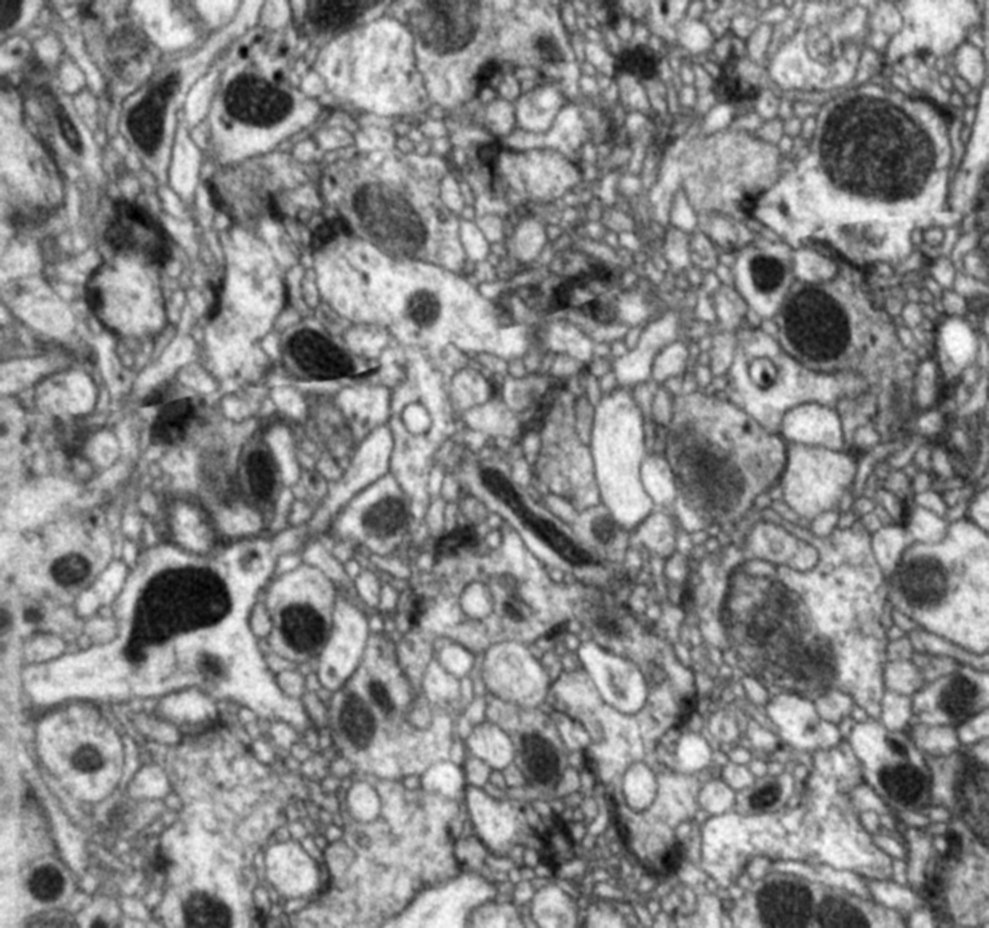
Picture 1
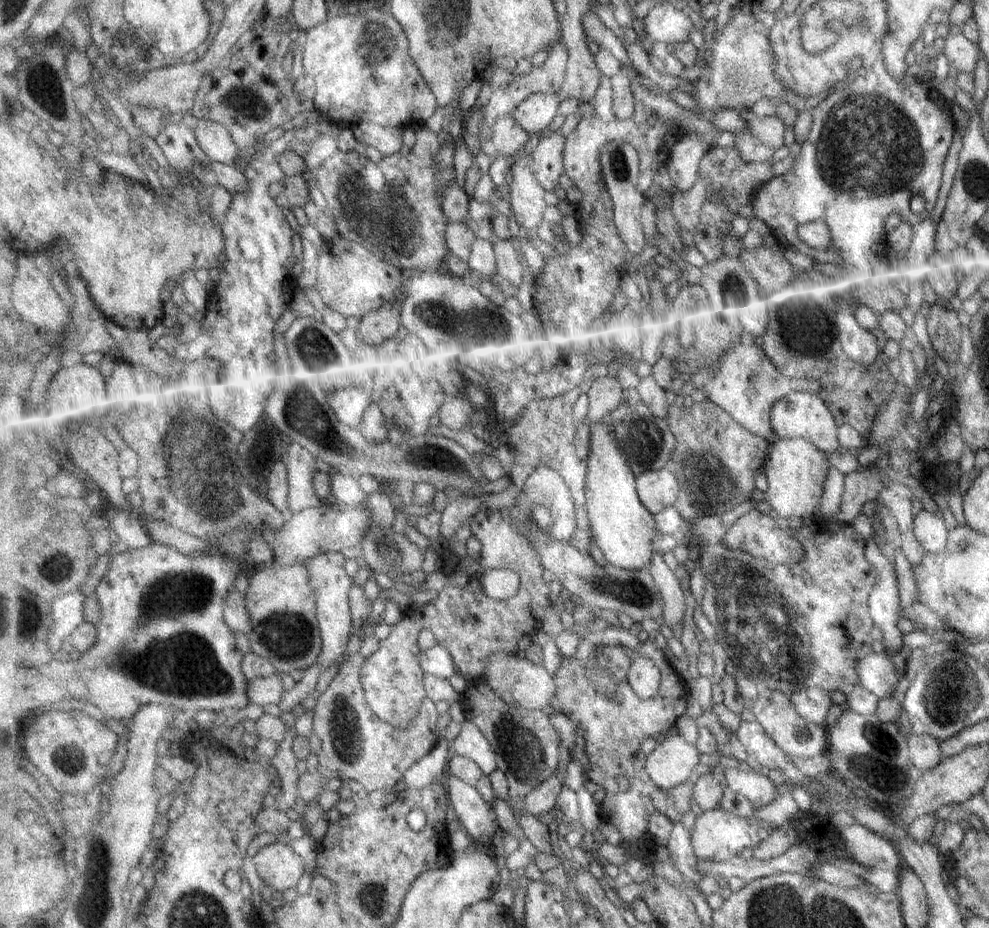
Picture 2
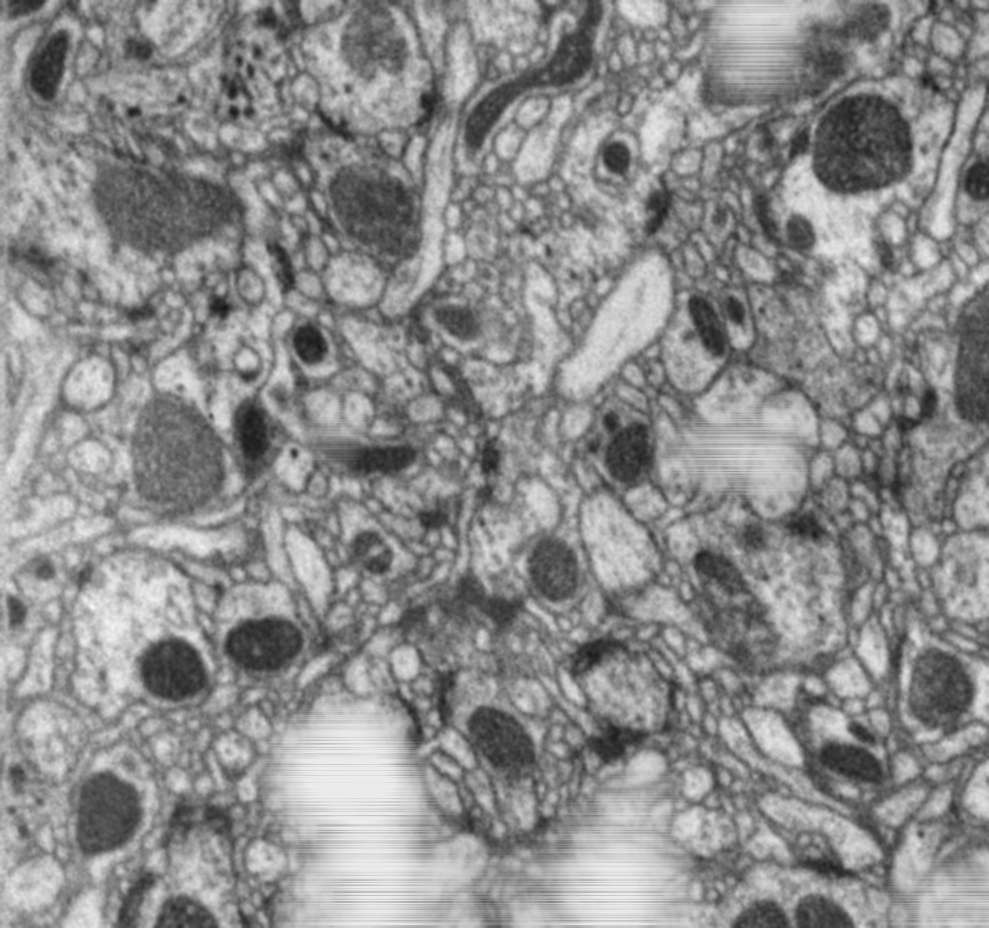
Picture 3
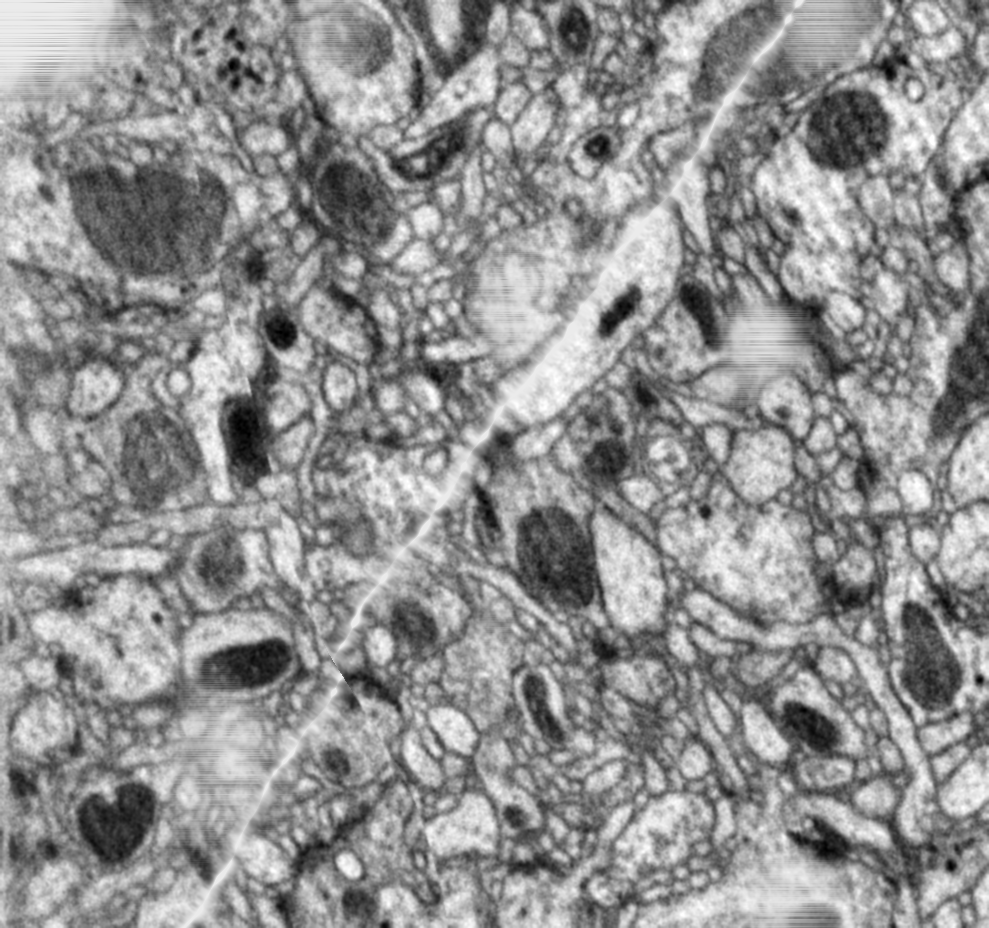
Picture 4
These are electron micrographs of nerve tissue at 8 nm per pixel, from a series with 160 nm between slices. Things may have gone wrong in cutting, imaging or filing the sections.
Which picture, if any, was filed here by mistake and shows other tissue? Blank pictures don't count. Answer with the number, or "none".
none

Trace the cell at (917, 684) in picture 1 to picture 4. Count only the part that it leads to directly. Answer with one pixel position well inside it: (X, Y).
(834, 664)

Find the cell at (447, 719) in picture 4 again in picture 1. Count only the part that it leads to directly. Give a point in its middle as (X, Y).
(486, 742)

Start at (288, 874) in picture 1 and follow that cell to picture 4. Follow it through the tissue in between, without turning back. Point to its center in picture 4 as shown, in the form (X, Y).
(265, 861)

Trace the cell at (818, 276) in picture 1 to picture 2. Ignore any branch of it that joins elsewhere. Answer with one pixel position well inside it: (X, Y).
(770, 268)

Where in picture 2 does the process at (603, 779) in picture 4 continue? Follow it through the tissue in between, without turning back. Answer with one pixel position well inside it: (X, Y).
(670, 765)

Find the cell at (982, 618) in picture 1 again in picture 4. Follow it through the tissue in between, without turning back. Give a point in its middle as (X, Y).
(975, 546)

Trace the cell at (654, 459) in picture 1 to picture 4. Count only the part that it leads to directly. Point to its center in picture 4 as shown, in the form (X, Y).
(641, 491)

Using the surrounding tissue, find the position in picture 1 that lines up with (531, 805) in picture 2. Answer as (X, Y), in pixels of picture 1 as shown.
(536, 803)

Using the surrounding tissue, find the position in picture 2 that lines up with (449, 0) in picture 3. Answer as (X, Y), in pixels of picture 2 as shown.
(441, 1)

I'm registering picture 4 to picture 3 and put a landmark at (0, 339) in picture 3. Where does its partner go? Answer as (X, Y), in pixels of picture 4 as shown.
(0, 354)

